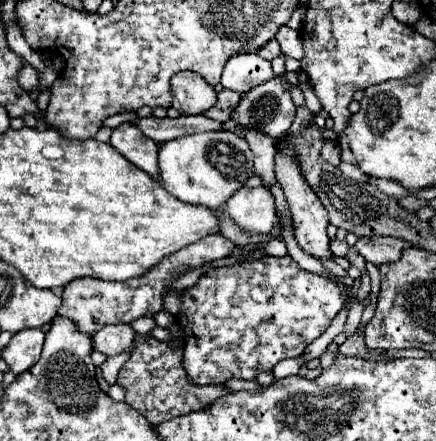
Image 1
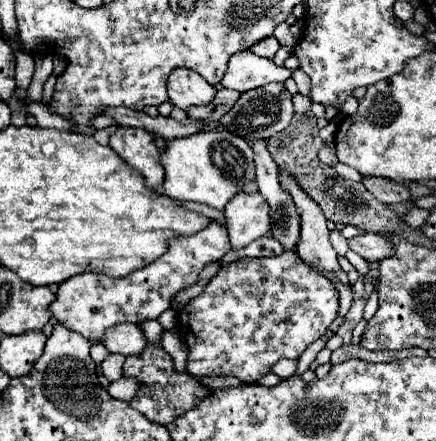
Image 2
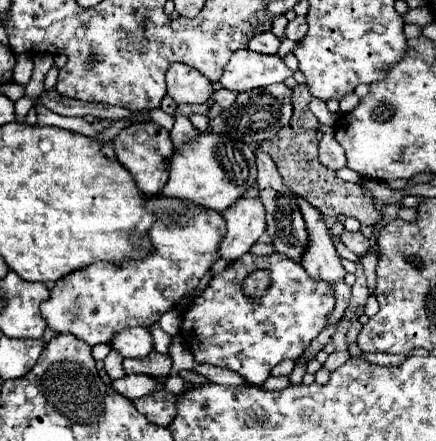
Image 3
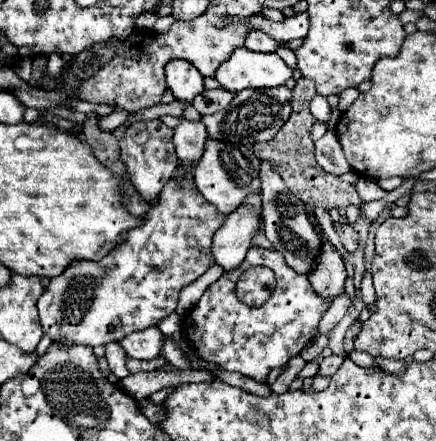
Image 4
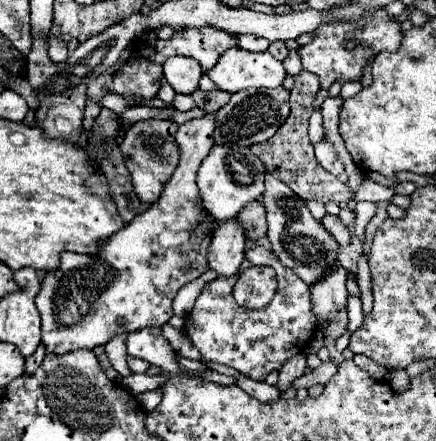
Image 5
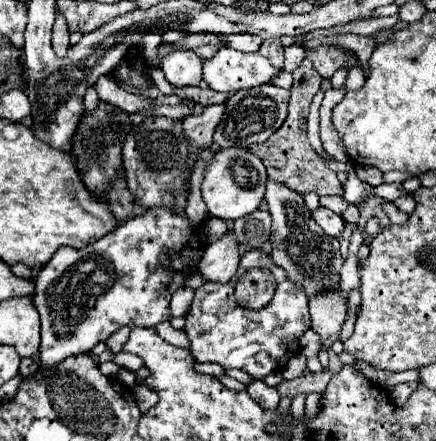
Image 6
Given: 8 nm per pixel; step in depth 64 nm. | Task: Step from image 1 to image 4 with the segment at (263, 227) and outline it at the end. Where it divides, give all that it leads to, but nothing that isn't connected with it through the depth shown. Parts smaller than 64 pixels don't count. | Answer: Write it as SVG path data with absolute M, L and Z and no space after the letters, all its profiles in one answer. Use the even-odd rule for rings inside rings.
M246 206L228 214L224 224L216 230L212 242L212 256L224 272L238 268L250 248L252 238L258 232L258 214Z

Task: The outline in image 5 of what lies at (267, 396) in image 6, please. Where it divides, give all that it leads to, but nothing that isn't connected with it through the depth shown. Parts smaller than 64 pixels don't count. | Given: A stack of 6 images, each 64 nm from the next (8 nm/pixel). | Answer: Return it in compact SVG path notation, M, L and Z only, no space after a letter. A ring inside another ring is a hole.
M240 376L236 382L238 382L238 386L240 386L246 394L254 396L254 398L260 400L260 402L272 402L272 400L280 398L280 390L278 390L276 386L266 384L266 382L256 382L256 380L246 378L246 376Z

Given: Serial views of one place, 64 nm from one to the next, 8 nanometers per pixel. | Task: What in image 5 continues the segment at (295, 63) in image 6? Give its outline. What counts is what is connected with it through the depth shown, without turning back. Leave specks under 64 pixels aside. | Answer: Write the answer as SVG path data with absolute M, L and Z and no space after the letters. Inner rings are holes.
M291 49L289 51L289 55L283 61L283 64L287 73L291 76L295 76L302 70L300 56L298 56L298 52L296 49Z

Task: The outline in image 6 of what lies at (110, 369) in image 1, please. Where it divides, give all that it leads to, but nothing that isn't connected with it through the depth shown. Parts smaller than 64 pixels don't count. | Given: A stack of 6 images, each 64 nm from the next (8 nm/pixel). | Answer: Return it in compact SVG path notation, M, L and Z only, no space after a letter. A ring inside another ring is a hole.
M122 326L122 328L118 328L108 340L106 340L106 344L108 344L108 348L116 354L116 352L120 352L122 350L122 346L124 346L124 342L128 340L128 334L130 334L130 326Z

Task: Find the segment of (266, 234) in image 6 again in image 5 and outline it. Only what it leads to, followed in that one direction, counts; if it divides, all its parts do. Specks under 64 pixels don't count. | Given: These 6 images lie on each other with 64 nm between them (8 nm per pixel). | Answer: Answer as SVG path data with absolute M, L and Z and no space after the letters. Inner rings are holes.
M252 202L248 208L244 208L244 212L240 212L238 220L240 220L240 226L244 228L246 240L256 242L256 240L266 236L268 222L266 222L264 206L260 202Z

